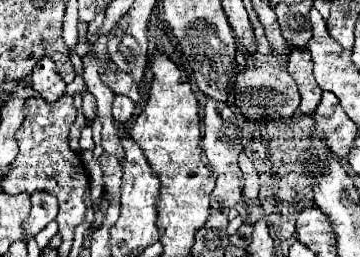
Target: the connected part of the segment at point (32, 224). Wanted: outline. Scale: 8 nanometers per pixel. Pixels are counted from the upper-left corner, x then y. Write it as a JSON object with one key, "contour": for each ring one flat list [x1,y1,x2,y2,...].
{"contour":[[35,193,31,197,31,211,23,223,25,237,35,237,57,215,57,199,49,193]]}

